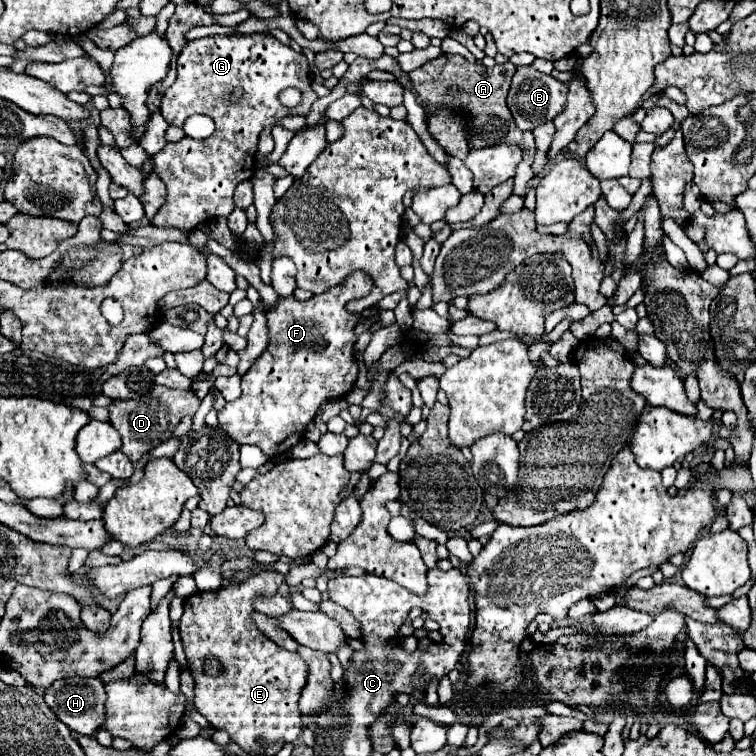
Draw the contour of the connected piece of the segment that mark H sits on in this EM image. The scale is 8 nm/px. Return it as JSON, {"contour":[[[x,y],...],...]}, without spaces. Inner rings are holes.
{"contour":[[[74,677],[74,679],[62,679],[54,681],[44,691],[46,705],[54,711],[54,715],[68,725],[68,729],[82,733],[82,735],[94,735],[96,729],[104,721],[104,703],[106,703],[106,691],[104,683],[96,677]]]}

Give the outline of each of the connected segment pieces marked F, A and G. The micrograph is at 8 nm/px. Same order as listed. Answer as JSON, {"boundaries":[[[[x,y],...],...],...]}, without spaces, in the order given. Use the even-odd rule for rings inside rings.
{"boundaries":[[[[356,271],[340,285],[308,301],[280,297],[278,305],[266,313],[270,345],[242,377],[242,395],[218,413],[220,427],[234,441],[256,445],[268,457],[276,457],[304,439],[306,425],[318,415],[322,403],[346,395],[356,383],[358,365],[352,351],[356,343],[354,325],[360,315],[350,315],[344,305],[370,291],[368,273]],[[322,343],[328,343],[328,347],[322,349]]],[[[440,55],[428,63],[424,63],[422,67],[410,71],[410,79],[412,85],[418,93],[418,101],[426,107],[438,107],[438,105],[446,105],[450,109],[464,109],[470,111],[470,147],[490,147],[490,145],[498,145],[498,143],[510,143],[510,145],[518,145],[524,151],[522,163],[518,167],[518,173],[514,177],[514,195],[526,199],[526,187],[528,181],[534,177],[534,173],[530,171],[530,163],[534,161],[534,153],[536,153],[536,143],[532,137],[532,131],[520,131],[506,107],[506,95],[508,95],[508,85],[510,79],[514,75],[516,67],[506,61],[504,65],[496,65],[492,69],[486,69],[482,63],[468,63],[462,55]],[[450,85],[456,85],[462,89],[460,97],[452,97],[448,99],[446,89]]],[[[212,35],[188,41],[178,55],[178,77],[164,93],[160,113],[176,127],[182,127],[190,115],[204,113],[212,117],[216,129],[202,141],[182,137],[176,143],[166,143],[162,151],[152,155],[152,165],[156,165],[156,175],[164,181],[168,195],[150,223],[188,233],[198,223],[230,215],[234,209],[234,187],[252,177],[252,157],[258,151],[262,129],[274,127],[290,115],[306,115],[316,97],[316,91],[310,87],[306,55],[282,45],[272,35]],[[288,87],[302,91],[302,103],[298,107],[290,109],[278,101],[278,93]],[[234,89],[242,89],[242,97],[230,101]],[[188,207],[190,217],[180,217]]]]}

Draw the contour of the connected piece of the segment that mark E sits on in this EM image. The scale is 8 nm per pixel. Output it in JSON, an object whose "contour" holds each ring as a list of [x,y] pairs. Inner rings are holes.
{"contour":[[[262,571],[258,575],[250,575],[240,583],[232,583],[228,587],[220,587],[218,591],[198,591],[184,599],[184,613],[180,619],[180,637],[184,645],[186,659],[192,663],[192,677],[194,677],[194,705],[196,711],[208,721],[210,727],[222,729],[230,735],[234,743],[238,743],[248,753],[262,753],[260,743],[270,745],[274,741],[294,743],[302,733],[302,719],[298,711],[300,693],[308,679],[308,665],[298,653],[290,653],[280,649],[272,639],[262,637],[260,629],[252,621],[252,601],[256,593],[272,595],[284,583],[284,575],[276,571]],[[206,657],[218,657],[224,665],[220,677],[206,677],[202,663]]]}

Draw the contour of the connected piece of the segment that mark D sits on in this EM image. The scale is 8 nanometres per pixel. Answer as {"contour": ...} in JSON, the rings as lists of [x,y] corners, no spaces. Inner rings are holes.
{"contour":[[[154,385],[154,389],[148,395],[144,395],[140,401],[134,401],[134,399],[114,401],[108,407],[108,411],[110,411],[110,423],[122,435],[122,447],[120,449],[130,457],[132,463],[136,463],[152,447],[170,439],[176,425],[184,417],[192,417],[198,411],[198,407],[200,407],[200,399],[194,395],[192,389],[178,391],[178,389],[168,389],[168,387]]]}

